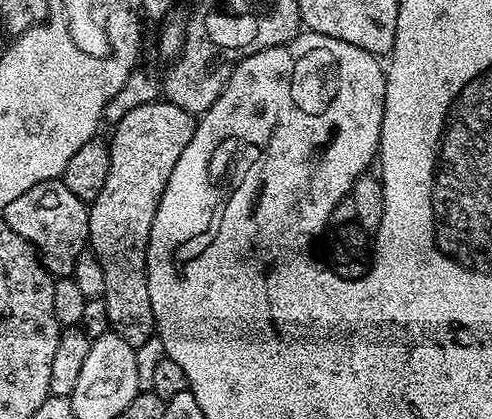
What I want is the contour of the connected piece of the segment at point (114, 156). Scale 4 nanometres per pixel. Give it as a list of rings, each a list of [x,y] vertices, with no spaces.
[[[163,99],[147,101],[130,110],[122,120],[115,122],[110,142],[110,175],[106,175],[106,187],[90,202],[88,211],[88,245],[92,256],[98,259],[104,276],[104,296],[102,298],[108,312],[111,332],[117,333],[132,349],[142,347],[146,339],[156,333],[156,320],[152,314],[148,291],[148,235],[156,214],[156,204],[164,193],[166,183],[174,171],[174,163],[186,151],[186,143],[196,130],[197,118],[182,111],[174,103]]]

